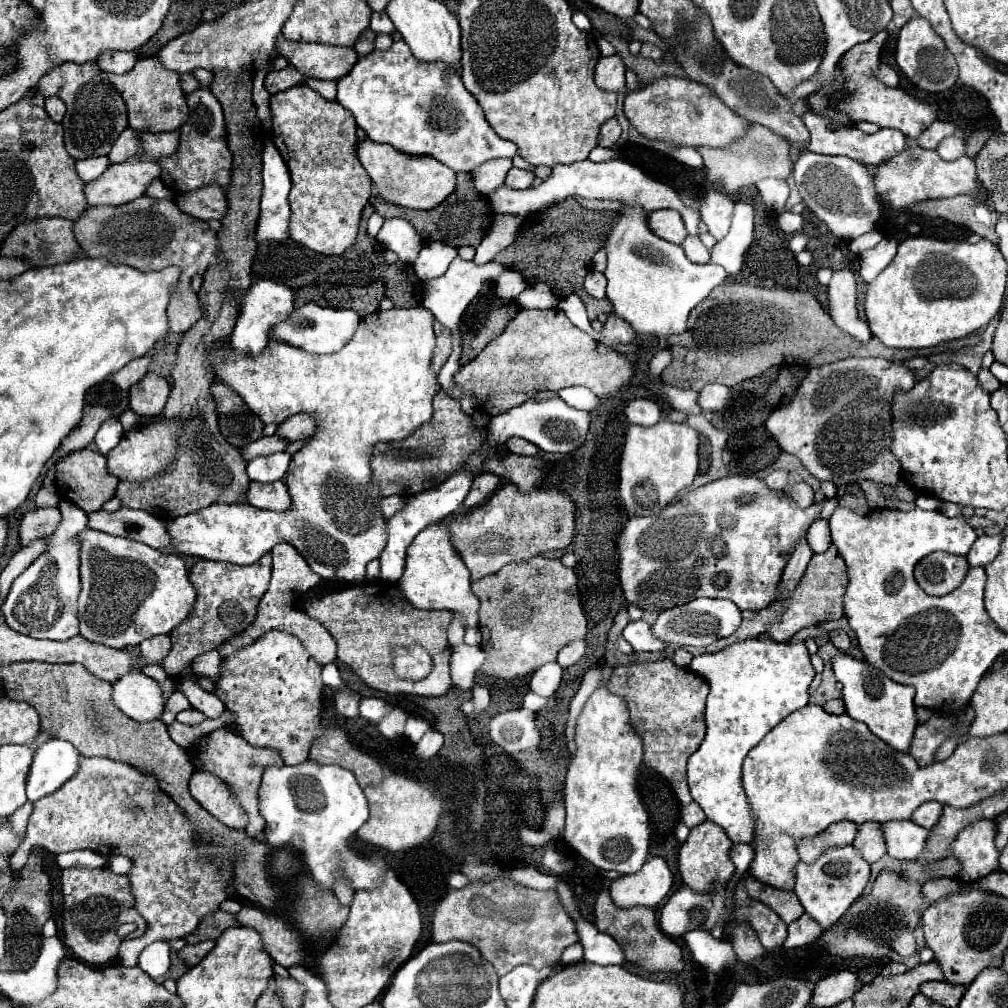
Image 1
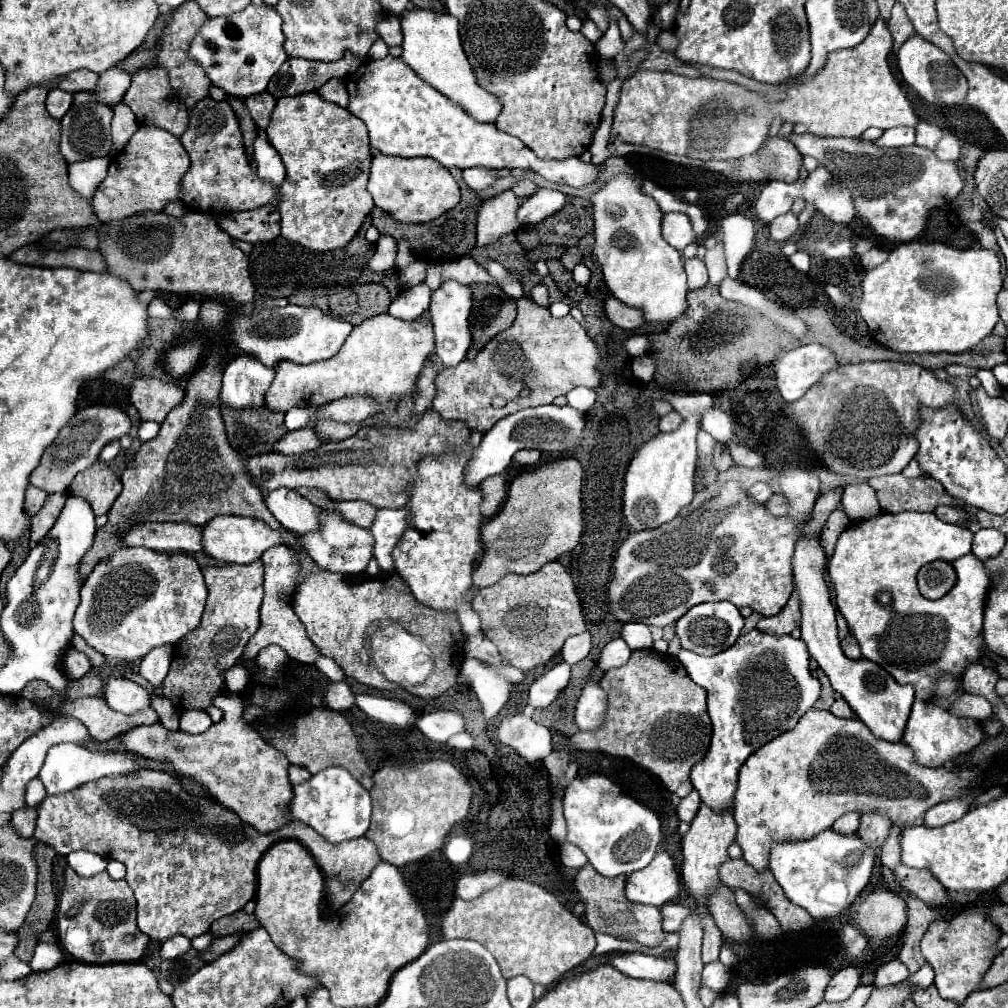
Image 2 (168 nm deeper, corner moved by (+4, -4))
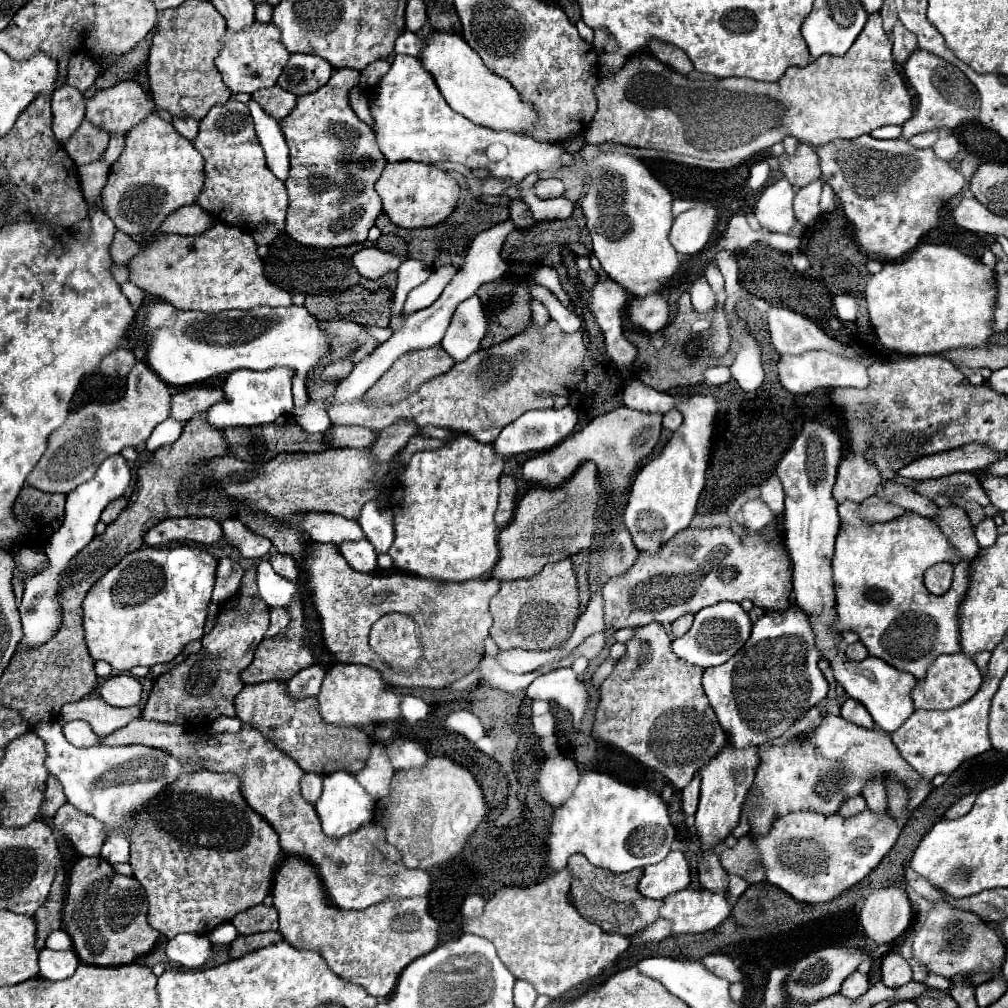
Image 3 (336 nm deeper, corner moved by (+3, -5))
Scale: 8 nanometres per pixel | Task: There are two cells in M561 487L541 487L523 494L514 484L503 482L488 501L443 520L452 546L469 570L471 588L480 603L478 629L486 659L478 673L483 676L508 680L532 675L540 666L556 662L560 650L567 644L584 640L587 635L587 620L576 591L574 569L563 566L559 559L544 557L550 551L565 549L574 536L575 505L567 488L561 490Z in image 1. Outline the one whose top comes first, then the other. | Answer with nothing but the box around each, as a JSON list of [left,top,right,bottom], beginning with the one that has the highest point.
[[445,482,575,582],[471,555,587,680]]

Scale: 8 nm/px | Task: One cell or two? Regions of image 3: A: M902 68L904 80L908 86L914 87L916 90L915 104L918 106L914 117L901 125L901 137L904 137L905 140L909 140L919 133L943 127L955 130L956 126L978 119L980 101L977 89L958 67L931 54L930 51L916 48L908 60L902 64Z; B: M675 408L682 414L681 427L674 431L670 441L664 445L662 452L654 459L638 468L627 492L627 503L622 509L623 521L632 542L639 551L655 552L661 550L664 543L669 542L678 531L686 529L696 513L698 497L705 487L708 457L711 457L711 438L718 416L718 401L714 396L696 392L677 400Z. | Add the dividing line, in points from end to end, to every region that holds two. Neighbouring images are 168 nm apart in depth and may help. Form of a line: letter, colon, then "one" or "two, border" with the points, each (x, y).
A: one
B: one

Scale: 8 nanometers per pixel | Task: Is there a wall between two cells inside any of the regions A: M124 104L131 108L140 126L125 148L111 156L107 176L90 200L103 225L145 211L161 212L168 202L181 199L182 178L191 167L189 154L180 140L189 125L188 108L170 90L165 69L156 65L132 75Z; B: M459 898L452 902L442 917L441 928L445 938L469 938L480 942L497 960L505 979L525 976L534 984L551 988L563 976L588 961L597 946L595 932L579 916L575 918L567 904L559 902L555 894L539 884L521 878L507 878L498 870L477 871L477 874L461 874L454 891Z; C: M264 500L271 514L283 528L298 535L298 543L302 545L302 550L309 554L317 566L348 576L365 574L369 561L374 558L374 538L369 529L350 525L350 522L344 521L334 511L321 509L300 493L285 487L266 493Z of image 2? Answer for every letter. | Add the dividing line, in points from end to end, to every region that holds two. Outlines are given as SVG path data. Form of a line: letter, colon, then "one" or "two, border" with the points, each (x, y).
A: two, border (140, 125), (142, 123), (156, 124), (179, 137)
B: two, border (506, 877), (500, 883), (486, 889), (472, 900), (459, 898)
C: two, border (324, 510), (319, 517), (319, 529), (316, 532), (298, 535)

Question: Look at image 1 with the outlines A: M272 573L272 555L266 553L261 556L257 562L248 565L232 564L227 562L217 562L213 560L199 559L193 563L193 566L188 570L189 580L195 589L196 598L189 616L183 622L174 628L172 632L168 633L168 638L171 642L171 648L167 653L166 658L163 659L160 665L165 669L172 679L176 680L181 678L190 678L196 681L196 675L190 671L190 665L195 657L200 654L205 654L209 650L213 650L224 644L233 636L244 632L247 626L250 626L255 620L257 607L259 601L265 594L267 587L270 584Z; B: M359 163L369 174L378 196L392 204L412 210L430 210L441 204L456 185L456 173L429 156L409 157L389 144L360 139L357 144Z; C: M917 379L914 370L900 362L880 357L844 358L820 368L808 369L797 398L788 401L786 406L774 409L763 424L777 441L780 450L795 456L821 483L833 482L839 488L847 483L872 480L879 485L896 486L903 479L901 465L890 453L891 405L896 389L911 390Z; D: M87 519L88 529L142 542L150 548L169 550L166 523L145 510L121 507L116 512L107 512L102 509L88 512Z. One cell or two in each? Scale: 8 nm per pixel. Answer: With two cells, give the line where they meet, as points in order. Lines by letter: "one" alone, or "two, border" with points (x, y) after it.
A: one
B: one
C: one
D: one

